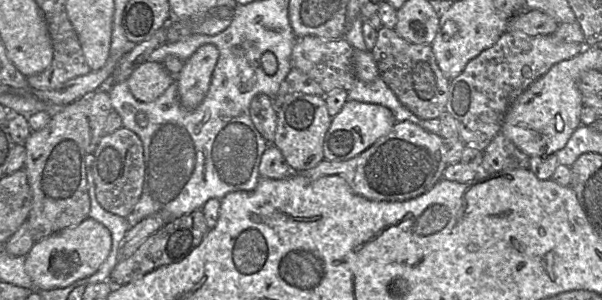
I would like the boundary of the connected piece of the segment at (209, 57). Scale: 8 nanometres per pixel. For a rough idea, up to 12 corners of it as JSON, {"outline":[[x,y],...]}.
{"outline":[[200,46],[174,76],[181,105],[196,109],[219,51]]}

